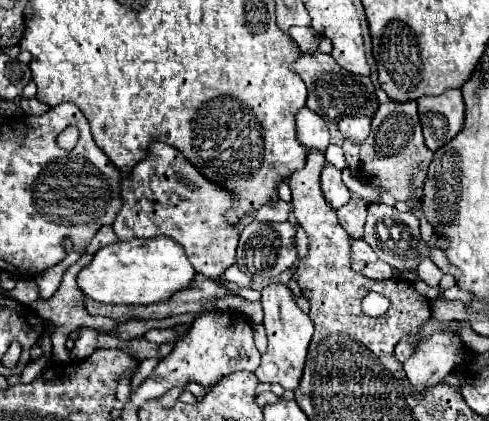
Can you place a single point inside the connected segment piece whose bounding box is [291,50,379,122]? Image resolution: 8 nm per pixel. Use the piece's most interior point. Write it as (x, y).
(333, 93)

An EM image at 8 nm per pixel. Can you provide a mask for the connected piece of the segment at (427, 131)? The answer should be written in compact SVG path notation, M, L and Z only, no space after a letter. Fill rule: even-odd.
M447 90L439 96L423 96L417 100L423 138L431 152L437 152L453 140L465 122L465 106L461 90Z

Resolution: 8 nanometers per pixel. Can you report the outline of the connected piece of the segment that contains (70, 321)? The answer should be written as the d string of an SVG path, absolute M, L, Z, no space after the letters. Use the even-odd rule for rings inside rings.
M83 254L73 266L69 266L69 268L65 270L63 280L61 280L61 286L59 286L59 290L53 294L53 298L49 298L49 300L37 300L37 302L31 304L31 308L33 308L43 320L47 320L47 322L51 322L51 324L55 326L55 332L51 334L51 340L53 340L53 360L57 360L57 362L67 362L67 360L71 360L71 358L69 358L69 352L67 352L67 348L65 348L65 340L67 340L67 336L69 336L73 330L79 330L81 326L99 326L99 330L109 330L109 332L115 332L115 330L117 330L117 324L115 324L113 320L107 320L107 318L91 318L91 316L87 314L87 310L83 308L83 298L85 298L85 294L77 288L75 278L77 278L79 270L91 262L91 258L93 258L91 254Z

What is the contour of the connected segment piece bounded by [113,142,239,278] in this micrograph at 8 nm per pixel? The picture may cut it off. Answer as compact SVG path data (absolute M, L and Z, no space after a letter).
M153 142L147 160L139 162L121 182L123 208L113 222L119 240L167 236L181 244L191 266L209 278L221 276L235 262L239 226L225 224L225 212L235 204L231 194L209 182L175 148Z

